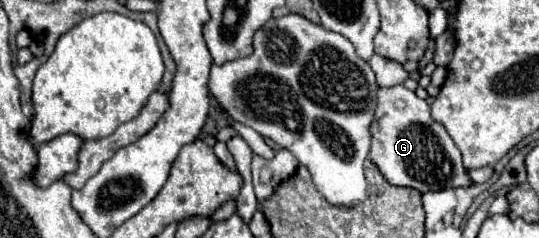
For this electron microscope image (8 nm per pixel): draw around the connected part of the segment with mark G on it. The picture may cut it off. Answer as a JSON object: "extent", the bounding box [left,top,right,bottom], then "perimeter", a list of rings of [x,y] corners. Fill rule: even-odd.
{"extent":[370,86,472,192],"perimeter":[[[404,86],[378,90],[378,106],[370,124],[370,134],[370,160],[394,186],[410,186],[418,192],[428,192],[472,184],[466,176],[466,168],[462,168],[460,150],[452,142],[444,126],[432,120],[428,102],[420,100],[412,90]]]}

